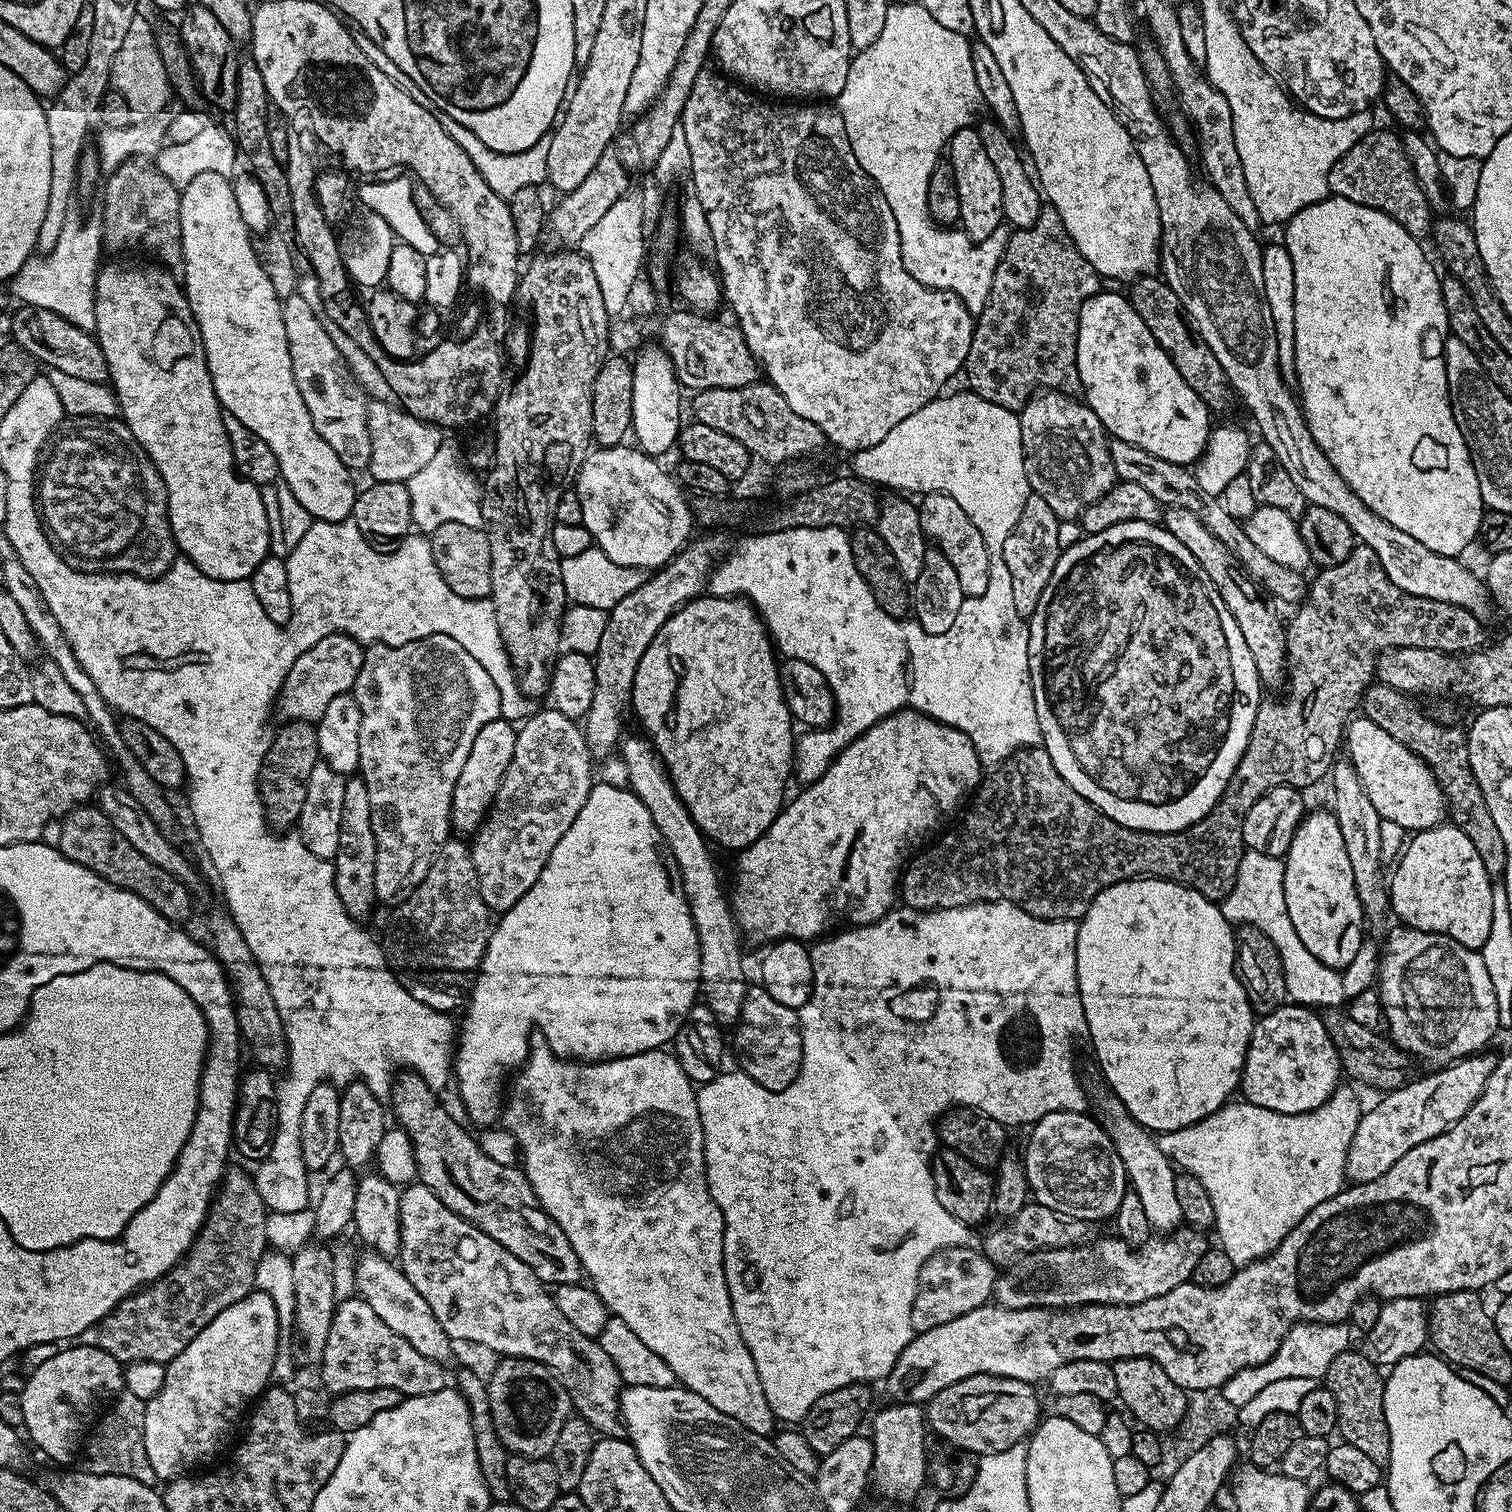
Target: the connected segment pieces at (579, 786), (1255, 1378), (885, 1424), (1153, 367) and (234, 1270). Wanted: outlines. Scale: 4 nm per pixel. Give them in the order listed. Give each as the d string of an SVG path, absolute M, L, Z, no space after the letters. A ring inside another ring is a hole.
M551 706L545 708L545 712L533 711L519 725L514 742L514 758L502 778L502 786L498 786L498 794L480 825L480 831L470 844L480 897L485 906L496 914L511 910L518 898L522 898L522 894L526 894L526 890L538 882L538 874L542 874L562 834L570 830L570 822L578 818L578 810L582 810L587 802L594 783L594 760L584 740L581 725Z
M1298 1322L1286 1334L1280 1344L1280 1349L1265 1364L1253 1368L1243 1368L1234 1378L1230 1378L1222 1389L1222 1400L1225 1405L1233 1404L1233 1409L1239 1410L1250 1398L1255 1398L1270 1382L1279 1382L1281 1378L1314 1378L1323 1381L1330 1370L1330 1362L1338 1358L1338 1354L1349 1351L1347 1323L1310 1324Z
M918 1404L887 1405L880 1413L871 1417L872 1432L870 1439L874 1450L871 1483L888 1500L912 1500L920 1487L925 1487L928 1471L926 1470L926 1412Z
M1101 290L1084 303L1080 311L1076 357L1083 399L1088 408L1094 410L1109 437L1132 443L1167 462L1187 466L1195 465L1204 455L1208 434L1214 427L1213 417L1202 398L1182 380L1174 362L1155 341L1127 295Z
M235 1166L229 1167L224 1173L224 1179L216 1195L212 1197L212 1207L208 1209L208 1217L204 1219L204 1224L200 1227L200 1232L196 1236L196 1241L188 1247L187 1254L181 1258L180 1263L173 1266L170 1272L165 1272L163 1276L152 1281L151 1284L146 1284L143 1288L133 1292L132 1295L126 1297L114 1311L110 1314L106 1314L106 1318L100 1321L98 1325L98 1347L102 1350L106 1350L106 1354L110 1354L110 1358L117 1360L121 1366L127 1366L134 1362L158 1362L166 1366L171 1360L178 1358L178 1354L182 1354L182 1350L186 1350L186 1346L190 1346L192 1339L198 1335L207 1324L214 1322L214 1318L218 1318L218 1314L222 1314L222 1310L226 1310L226 1306L234 1306L234 1302L246 1298L256 1288L258 1262L270 1248L268 1235L266 1234L268 1213L268 1209L264 1207L264 1203L262 1202L262 1194L258 1194L258 1186L256 1185L255 1179L253 1179L249 1173L247 1176L240 1168L235 1168Z

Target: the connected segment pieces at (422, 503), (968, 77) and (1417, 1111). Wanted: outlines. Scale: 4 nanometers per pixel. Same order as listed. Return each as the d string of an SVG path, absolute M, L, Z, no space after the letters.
M445 438L442 446L438 446L438 454L434 454L434 458L430 458L430 462L426 462L426 466L422 466L422 470L418 470L418 474L414 474L414 478L406 481L410 490L410 510L412 511L413 525L424 534L430 534L446 522L462 522L462 526L481 527L484 523L480 509L482 484L479 479L476 481L476 476L477 473L466 463L465 453L462 450L460 453L459 446L452 441L452 438Z
M889 3L886 10L886 22L882 26L882 34L878 34L877 40L871 46L859 49L853 55L852 65L848 68L848 73L846 74L846 86L842 86L842 94L838 97L838 110L842 114L842 122L846 126L846 134L850 138L850 146L854 150L854 158L858 158L858 166L862 166L862 170L866 170L866 174L880 187L886 202L890 202L890 210L894 210L894 218L898 222L898 234L902 242L904 269L910 274L914 274L914 278L918 278L918 282L922 282L928 288L938 288L941 292L953 292L955 296L962 298L962 302L968 307L969 312L979 314L986 306L988 295L990 294L990 286L994 282L994 270L1008 245L1009 225L1007 223L1000 224L998 230L994 230L994 234L990 234L988 240L977 242L971 240L959 227L936 223L932 215L928 213L928 187L930 186L930 174L934 170L934 166L942 159L942 153L947 149L955 132L969 127L981 115L979 112L982 112L978 82L974 82L972 44L969 37L962 34L954 34L954 30L946 30L946 26L941 26L940 23L934 22L930 10L926 10L923 6L907 8L904 4Z
M1485 1050L1474 1056L1465 1056L1463 1060L1437 1067L1429 1076L1417 1075L1402 1087L1395 1088L1393 1092L1383 1093L1376 1103L1361 1115L1358 1130L1354 1130L1354 1138L1346 1154L1345 1177L1352 1184L1374 1182L1374 1178L1386 1174L1386 1170L1390 1170L1390 1166L1394 1166L1394 1162L1398 1162L1398 1158L1406 1154L1406 1150L1414 1150L1414 1146L1422 1146L1422 1142L1442 1134L1447 1128L1453 1128L1468 1113L1470 1106L1478 1102L1490 1074L1496 1069L1497 1057L1491 1056L1490 1053L1491 1051Z

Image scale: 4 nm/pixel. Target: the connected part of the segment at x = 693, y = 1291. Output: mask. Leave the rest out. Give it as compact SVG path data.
M543 1042L537 1044L537 1048L535 1045L529 1051L527 1060L513 1075L517 1076L513 1080L511 1077L510 1087L506 1092L507 1100L502 1108L503 1127L514 1134L519 1163L524 1177L534 1190L537 1202L547 1216L558 1222L566 1238L570 1238L570 1246L574 1246L574 1254L578 1254L580 1267L586 1273L590 1287L596 1291L598 1298L602 1298L609 1313L622 1318L622 1322L626 1322L626 1326L630 1326L630 1330L634 1330L634 1334L638 1334L638 1338L642 1338L642 1342L646 1342L646 1346L650 1346L650 1350L654 1350L654 1354L658 1354L662 1362L666 1362L666 1366L674 1370L677 1381L683 1387L706 1398L706 1402L710 1402L714 1410L722 1410L722 1414L734 1418L734 1422L742 1422L746 1430L759 1436L771 1437L778 1421L766 1402L766 1394L758 1378L758 1366L754 1366L754 1358L738 1330L724 1277L724 1219L722 1210L716 1205L708 1189L704 1169L704 1131L698 1114L697 1089L692 1079L684 1073L675 1055L668 1050L616 1056L613 1060L577 1062L571 1058L556 1056Z

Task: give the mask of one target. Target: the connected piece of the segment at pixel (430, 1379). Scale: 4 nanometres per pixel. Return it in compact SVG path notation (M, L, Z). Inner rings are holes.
M359 1298L341 1299L336 1305L336 1313L330 1322L330 1334L326 1338L326 1350L318 1362L320 1368L320 1380L323 1391L328 1394L353 1392L354 1390L366 1390L374 1392L377 1388L393 1388L404 1396L421 1396L422 1394L434 1394L446 1386L444 1380L445 1369L435 1364L430 1358L418 1354L402 1334L394 1334L365 1300Z

